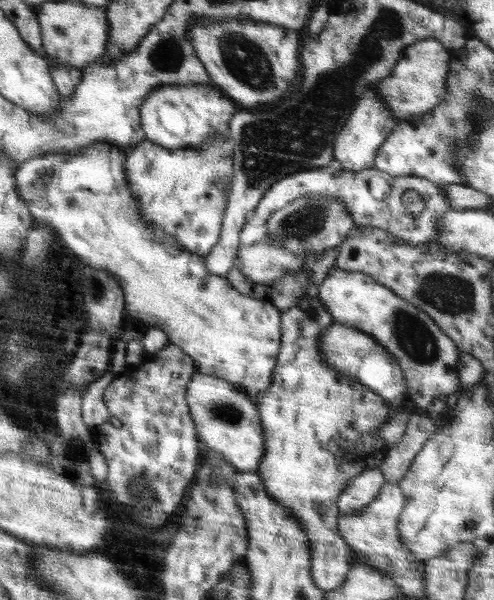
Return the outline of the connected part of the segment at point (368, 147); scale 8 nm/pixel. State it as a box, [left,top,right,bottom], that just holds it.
[333,84,397,171]

